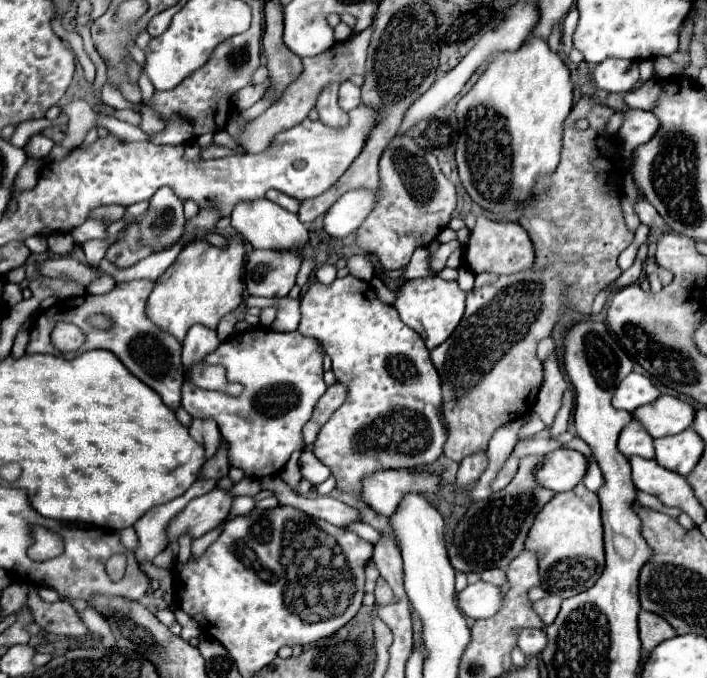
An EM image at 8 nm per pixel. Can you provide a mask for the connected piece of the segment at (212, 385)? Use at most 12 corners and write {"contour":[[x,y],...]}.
{"contour":[[193,326],[183,342],[185,380],[203,390],[243,392],[225,368],[205,364],[217,332]]}

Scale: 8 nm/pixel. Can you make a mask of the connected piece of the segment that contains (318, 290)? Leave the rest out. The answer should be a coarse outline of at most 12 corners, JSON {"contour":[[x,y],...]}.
{"contour":[[369,282],[311,284],[299,332],[345,402],[313,444],[337,488],[443,454],[421,336]]}

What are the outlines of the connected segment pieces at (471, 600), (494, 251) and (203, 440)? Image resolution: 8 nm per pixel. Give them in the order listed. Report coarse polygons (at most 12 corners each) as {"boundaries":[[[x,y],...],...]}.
{"boundaries":[[[469,584],[457,600],[465,616],[481,620],[501,610],[503,590]],[[477,218],[467,266],[515,274],[533,266],[521,224]],[[195,418],[189,434],[205,448],[205,458],[221,448],[213,420]]]}

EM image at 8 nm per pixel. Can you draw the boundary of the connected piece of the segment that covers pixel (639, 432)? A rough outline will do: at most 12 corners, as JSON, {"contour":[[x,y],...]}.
{"contour":[[631,420],[619,436],[619,450],[653,458],[653,438]]}

